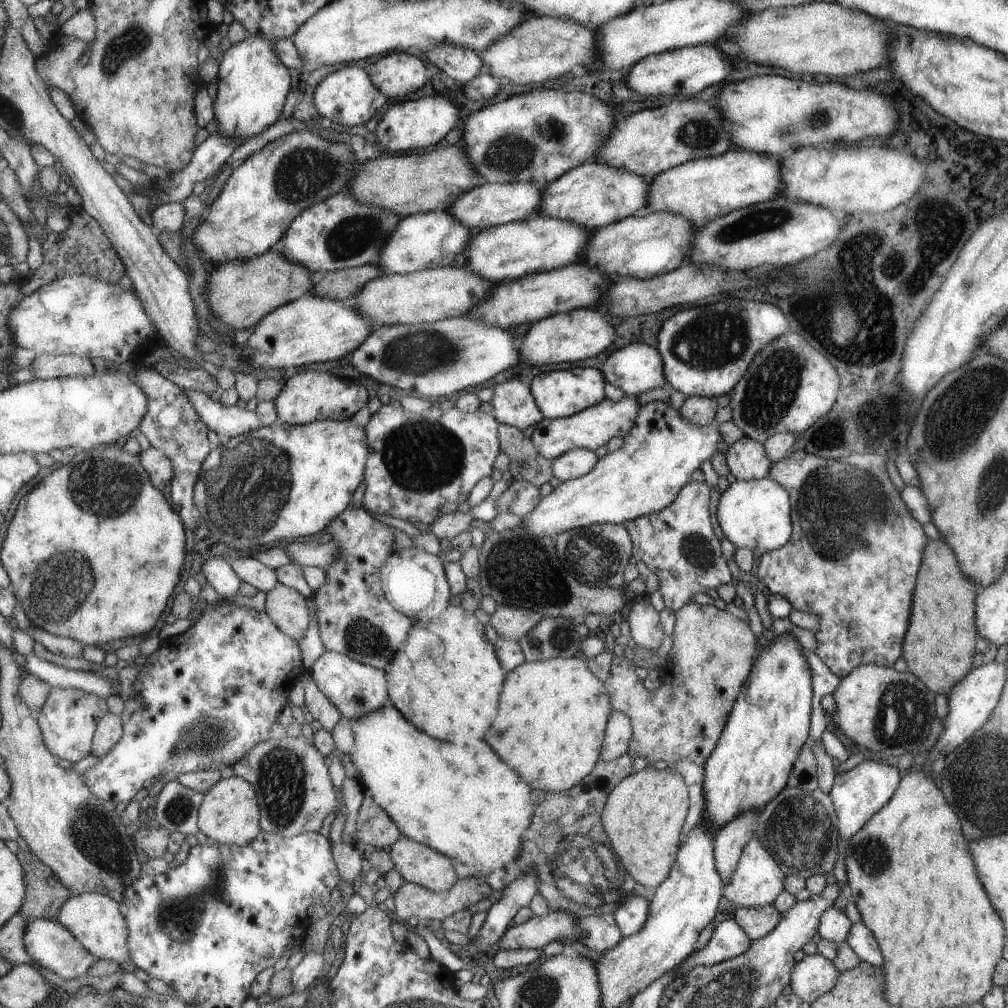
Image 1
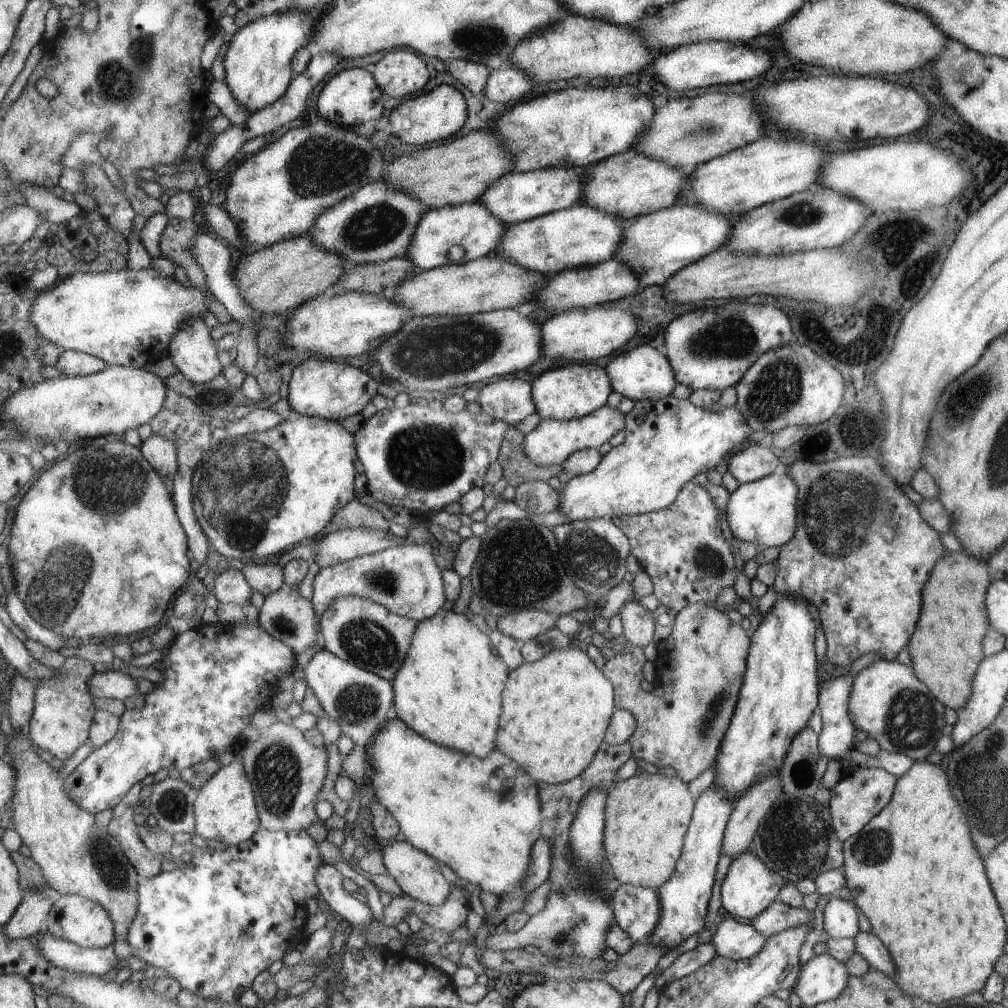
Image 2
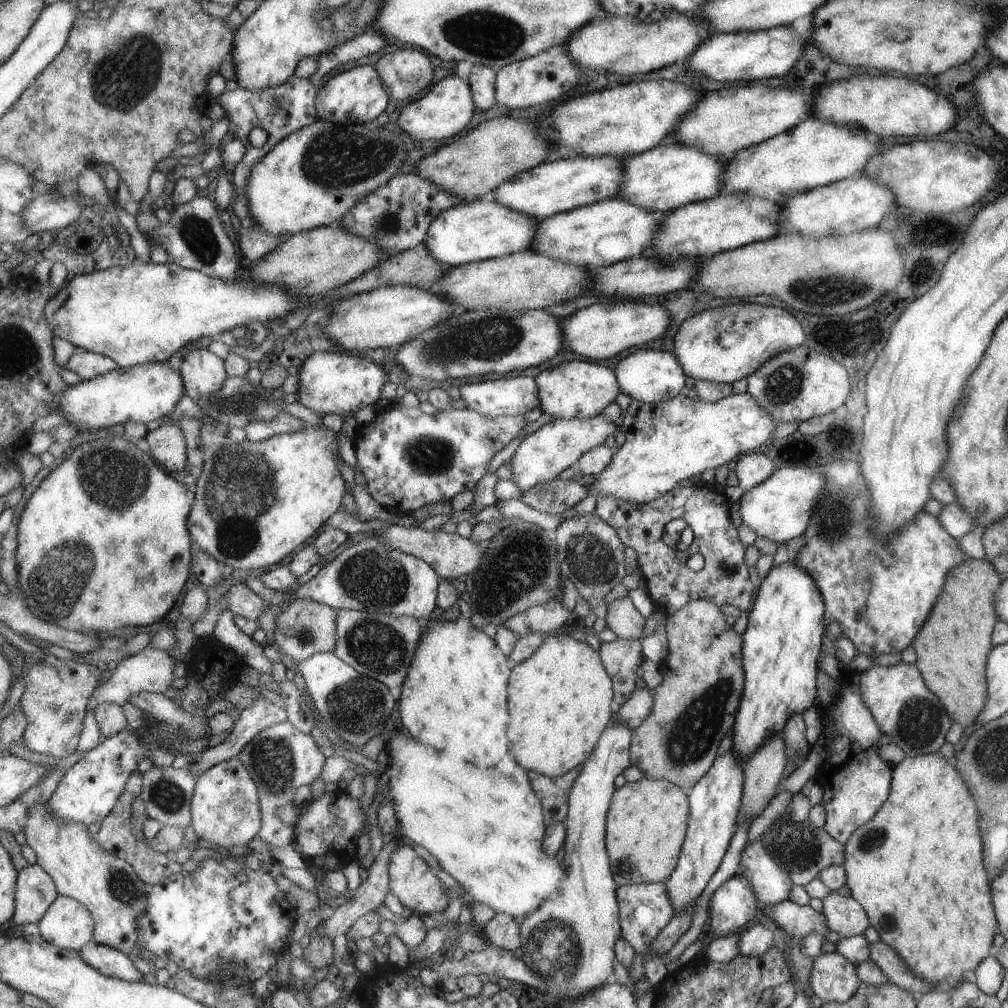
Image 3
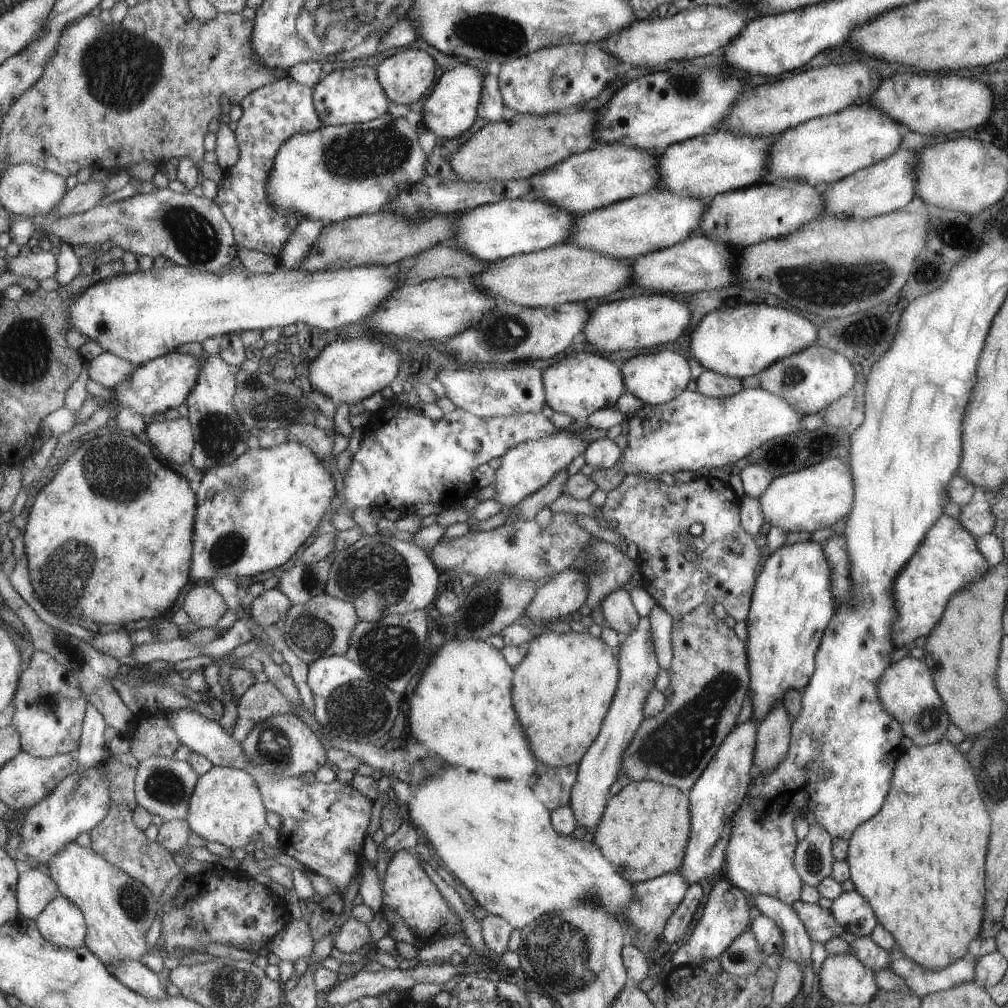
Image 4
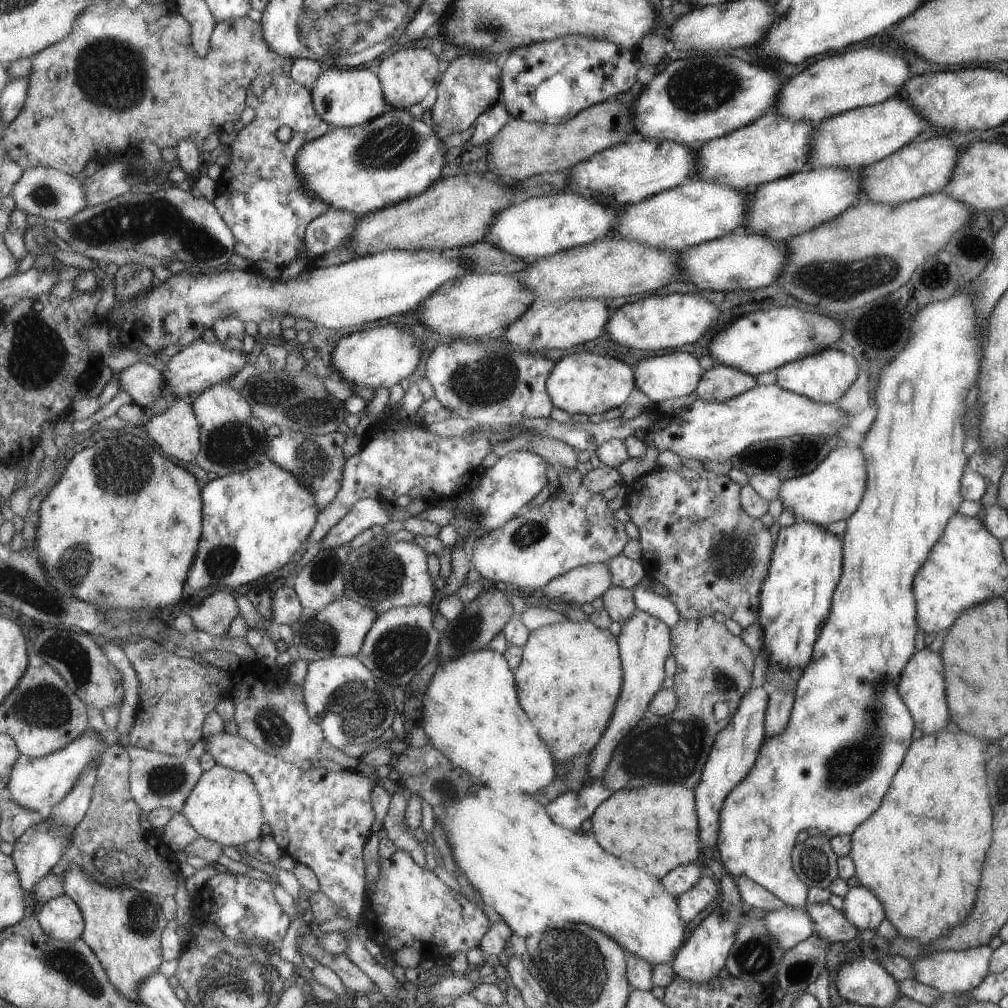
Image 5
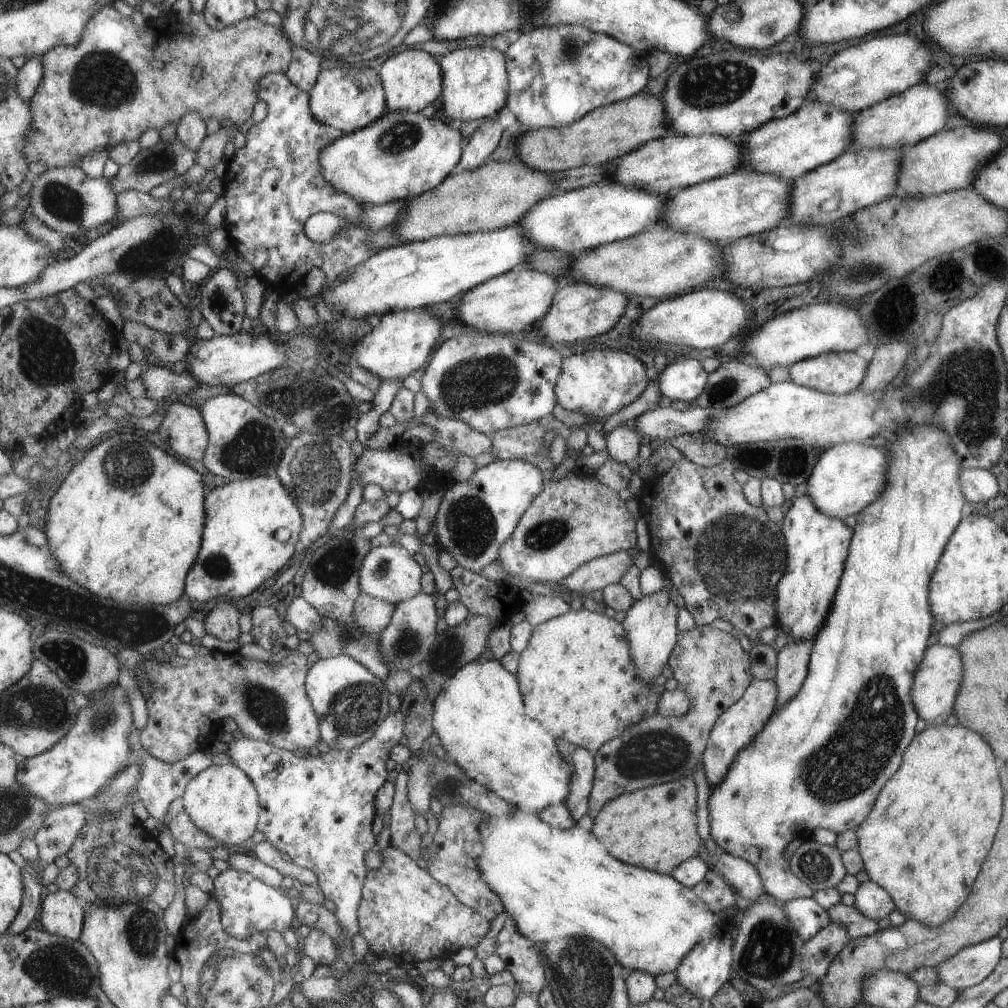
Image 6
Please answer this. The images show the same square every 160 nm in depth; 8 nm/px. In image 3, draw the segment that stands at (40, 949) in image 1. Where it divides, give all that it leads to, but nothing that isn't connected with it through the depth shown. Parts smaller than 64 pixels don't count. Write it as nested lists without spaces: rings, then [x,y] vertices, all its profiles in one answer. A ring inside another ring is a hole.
[[[93,943],[81,950],[82,958],[87,964],[98,968],[105,976],[115,977],[126,981],[143,981],[143,975],[131,958],[118,948],[112,946]]]

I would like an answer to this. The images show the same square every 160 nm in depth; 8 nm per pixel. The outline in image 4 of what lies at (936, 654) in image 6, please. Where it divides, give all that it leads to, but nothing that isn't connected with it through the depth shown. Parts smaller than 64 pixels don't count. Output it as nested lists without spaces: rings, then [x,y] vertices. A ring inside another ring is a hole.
[[[903,657],[889,664],[883,676],[877,682],[877,692],[881,704],[893,714],[901,725],[903,736],[909,738],[915,746],[927,746],[939,742],[945,728],[949,726],[949,717],[942,697],[934,687],[933,676],[922,658]]]

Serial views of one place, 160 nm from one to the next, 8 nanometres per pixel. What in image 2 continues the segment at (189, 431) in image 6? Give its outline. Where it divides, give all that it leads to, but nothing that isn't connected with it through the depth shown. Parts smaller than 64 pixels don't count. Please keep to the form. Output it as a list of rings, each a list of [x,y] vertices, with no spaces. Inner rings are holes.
[[[153,433],[140,447],[161,478],[176,476],[179,470],[178,448],[172,440]]]

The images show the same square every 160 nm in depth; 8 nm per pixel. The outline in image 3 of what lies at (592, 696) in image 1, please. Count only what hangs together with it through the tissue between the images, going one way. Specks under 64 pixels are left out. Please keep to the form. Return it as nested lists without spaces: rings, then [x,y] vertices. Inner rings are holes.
[[[563,630],[560,633],[547,636],[546,641],[537,649],[537,652],[530,656],[527,660],[518,664],[513,664],[513,670],[510,674],[511,678],[511,750],[515,752],[517,760],[528,768],[529,771],[535,771],[536,773],[545,775],[546,777],[560,777],[567,774],[570,770],[577,768],[579,765],[583,765],[587,759],[591,756],[591,751],[597,746],[599,736],[603,732],[609,723],[609,716],[611,716],[611,679],[606,670],[603,670],[602,660],[599,660],[597,652],[591,650],[591,646],[587,643],[579,642],[572,638],[567,631]]]

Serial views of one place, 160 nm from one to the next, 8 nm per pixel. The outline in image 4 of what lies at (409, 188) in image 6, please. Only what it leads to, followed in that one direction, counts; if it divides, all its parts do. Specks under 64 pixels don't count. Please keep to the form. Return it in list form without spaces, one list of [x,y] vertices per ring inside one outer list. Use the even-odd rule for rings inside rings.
[[[386,113],[375,120],[366,123],[346,124],[346,125],[323,125],[319,130],[311,132],[302,132],[293,135],[289,140],[286,140],[279,149],[278,155],[275,157],[273,171],[270,172],[269,182],[269,198],[274,202],[274,206],[278,207],[283,213],[297,215],[300,213],[305,219],[312,221],[323,221],[327,225],[337,221],[344,221],[347,218],[365,215],[366,213],[378,213],[381,207],[390,203],[396,196],[407,187],[418,183],[423,177],[427,176],[425,173],[425,166],[427,166],[427,154],[423,150],[423,146],[419,145],[419,128],[416,124],[413,126],[409,120],[404,117],[393,118],[391,114]]]

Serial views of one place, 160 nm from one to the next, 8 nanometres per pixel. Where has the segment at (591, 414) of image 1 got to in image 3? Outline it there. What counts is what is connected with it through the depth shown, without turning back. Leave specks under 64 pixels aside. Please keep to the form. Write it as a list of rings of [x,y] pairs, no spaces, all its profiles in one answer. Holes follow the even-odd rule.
[[[603,413],[590,419],[553,419],[525,437],[512,456],[514,466],[513,480],[525,491],[539,483],[556,479],[563,470],[576,467],[585,452],[597,445],[602,445],[609,434],[618,428]]]

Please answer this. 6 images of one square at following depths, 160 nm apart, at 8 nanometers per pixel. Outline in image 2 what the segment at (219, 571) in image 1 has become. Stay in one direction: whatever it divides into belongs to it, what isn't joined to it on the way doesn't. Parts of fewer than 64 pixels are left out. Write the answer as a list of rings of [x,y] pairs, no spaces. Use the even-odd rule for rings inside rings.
[[[225,569],[214,582],[213,592],[221,603],[242,605],[248,603],[253,596],[254,588],[242,570]]]

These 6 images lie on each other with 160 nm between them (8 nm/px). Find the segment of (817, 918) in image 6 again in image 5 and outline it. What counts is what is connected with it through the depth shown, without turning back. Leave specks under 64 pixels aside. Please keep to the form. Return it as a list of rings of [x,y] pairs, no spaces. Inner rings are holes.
[[[783,905],[777,910],[766,912],[766,929],[778,940],[778,945],[786,951],[813,934],[813,923],[803,907]]]

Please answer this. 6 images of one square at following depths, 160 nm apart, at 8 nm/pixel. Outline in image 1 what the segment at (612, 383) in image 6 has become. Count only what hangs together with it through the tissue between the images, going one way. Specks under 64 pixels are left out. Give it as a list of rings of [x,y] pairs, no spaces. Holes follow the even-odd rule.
[[[575,367],[539,374],[532,380],[531,387],[544,415],[550,419],[558,419],[577,414],[605,398],[603,377],[595,368]]]

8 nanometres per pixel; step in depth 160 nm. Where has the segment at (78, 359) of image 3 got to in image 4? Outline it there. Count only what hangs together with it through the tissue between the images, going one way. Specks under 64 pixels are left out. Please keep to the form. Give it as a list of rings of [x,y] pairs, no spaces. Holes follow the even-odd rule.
[[[103,350],[100,355],[87,362],[85,376],[109,389],[114,389],[123,381],[129,382],[137,367],[132,362]]]

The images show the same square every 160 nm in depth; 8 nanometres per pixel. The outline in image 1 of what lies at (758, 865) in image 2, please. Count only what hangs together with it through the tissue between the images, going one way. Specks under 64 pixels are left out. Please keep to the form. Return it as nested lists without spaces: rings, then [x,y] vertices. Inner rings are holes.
[[[753,836],[745,843],[738,858],[734,871],[727,884],[723,885],[723,896],[737,907],[766,907],[771,905],[779,892],[784,890],[785,875],[773,857],[759,844],[759,839]]]

